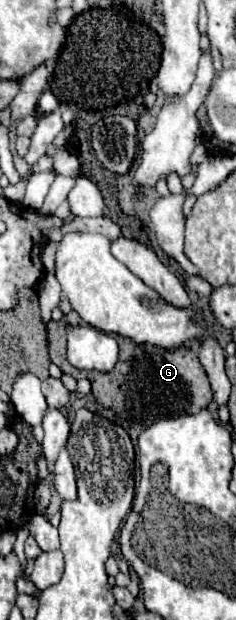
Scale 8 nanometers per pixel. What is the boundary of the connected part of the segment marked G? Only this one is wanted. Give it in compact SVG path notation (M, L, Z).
M67 315L61 323L49 321L47 333L49 333L49 355L51 361L61 367L63 373L73 375L75 379L89 379L91 381L91 393L97 401L97 407L113 409L115 415L129 423L137 423L143 429L157 423L157 419L177 417L177 415L197 415L197 411L203 411L213 401L213 391L209 385L209 379L205 375L203 365L197 359L197 353L193 349L175 349L175 351L163 351L151 345L137 345L127 337L115 335L119 343L119 361L113 371L101 373L101 371L79 371L67 361L67 335L65 335L65 323L73 323L73 315Z

